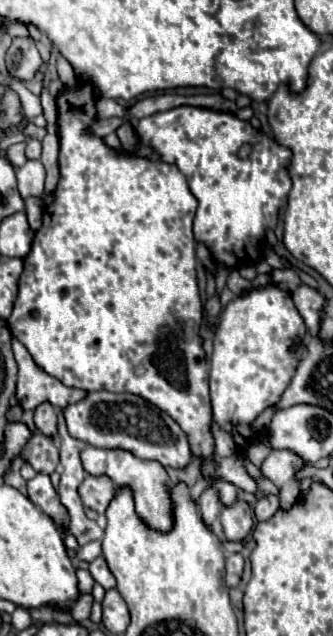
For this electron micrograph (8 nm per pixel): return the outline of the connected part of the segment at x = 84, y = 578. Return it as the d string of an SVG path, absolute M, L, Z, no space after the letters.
M79 568L75 574L77 574L77 588L79 588L79 594L81 594L81 596L83 596L83 594L91 594L93 584L95 584L93 576L91 576L87 570L83 570L83 568Z

